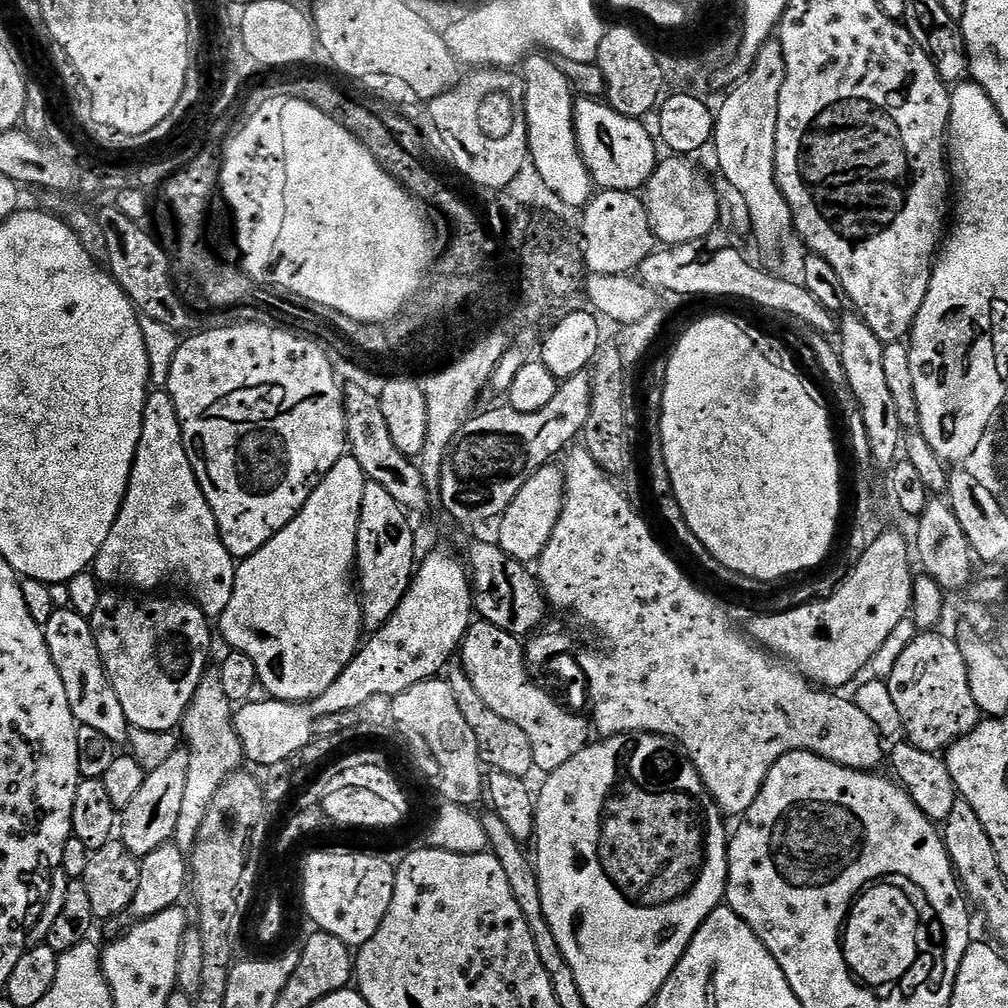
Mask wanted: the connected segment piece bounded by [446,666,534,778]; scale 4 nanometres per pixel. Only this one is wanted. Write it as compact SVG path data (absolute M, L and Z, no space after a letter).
M463 667L454 668L447 673L446 679L450 690L454 690L454 702L458 702L458 710L462 710L462 718L466 718L470 730L474 730L474 738L478 738L481 761L489 769L496 769L503 774L530 777L531 772L534 772L534 750L530 746L530 738L526 738L526 734L522 734L522 730L514 726L514 722L506 722L506 718L494 714L494 710L490 710L490 706L482 702L481 695L478 694L478 690L474 690Z

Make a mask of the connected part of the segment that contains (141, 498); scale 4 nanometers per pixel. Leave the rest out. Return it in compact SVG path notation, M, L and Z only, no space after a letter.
M152 390L148 393L148 401L144 407L144 421L142 422L142 438L138 438L138 450L134 458L132 473L128 479L128 492L124 496L124 501L120 507L118 518L106 534L106 542L102 542L100 553L94 561L94 575L96 579L104 586L116 586L121 580L124 584L129 584L132 588L152 588L148 590L160 590L163 584L177 584L181 588L183 595L197 604L210 618L218 618L226 610L226 605L230 602L230 594L234 594L234 578L238 564L234 557L226 550L226 546L220 537L218 522L210 510L210 502L206 502L206 494L202 494L202 486L190 466L190 458L186 458L186 446L182 442L182 426L178 422L178 410L174 410L174 402L170 398L167 390Z

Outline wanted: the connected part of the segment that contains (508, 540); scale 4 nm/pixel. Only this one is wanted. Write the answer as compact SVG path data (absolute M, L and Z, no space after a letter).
M555 463L539 468L514 494L514 502L499 517L500 538L498 545L510 557L520 560L524 565L531 565L539 561L542 550L550 542L550 534L554 534L554 526L558 526L558 518L562 514L564 505L564 473Z

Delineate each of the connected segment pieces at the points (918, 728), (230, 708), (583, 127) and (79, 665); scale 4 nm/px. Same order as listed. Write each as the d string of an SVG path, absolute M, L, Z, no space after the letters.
M936 630L921 631L898 657L894 674L890 674L886 683L902 718L903 735L918 750L943 753L958 738L970 734L982 719L978 702L970 694L962 650L951 635Z
M209 667L200 679L198 690L184 715L183 732L184 740L188 743L185 745L190 754L190 768L186 770L186 791L182 797L182 810L178 814L174 843L188 854L198 838L198 830L202 830L206 810L210 810L210 802L214 802L222 782L241 771L243 764L240 763L245 763L246 760L244 747L236 733L234 701L226 698L226 693L222 690L219 667Z
M577 99L574 104L576 141L580 154L597 189L609 192L636 192L643 189L658 163L657 141L635 116L623 116L600 100Z
M72 607L57 608L54 614L50 614L50 622L42 627L50 658L62 677L62 686L66 686L66 699L70 701L77 725L91 726L93 730L106 734L110 742L124 746L130 725L118 702L118 694L114 694L114 686L110 686L110 678L104 672L104 659L102 654L98 654L96 631L92 629L91 619L76 613Z

